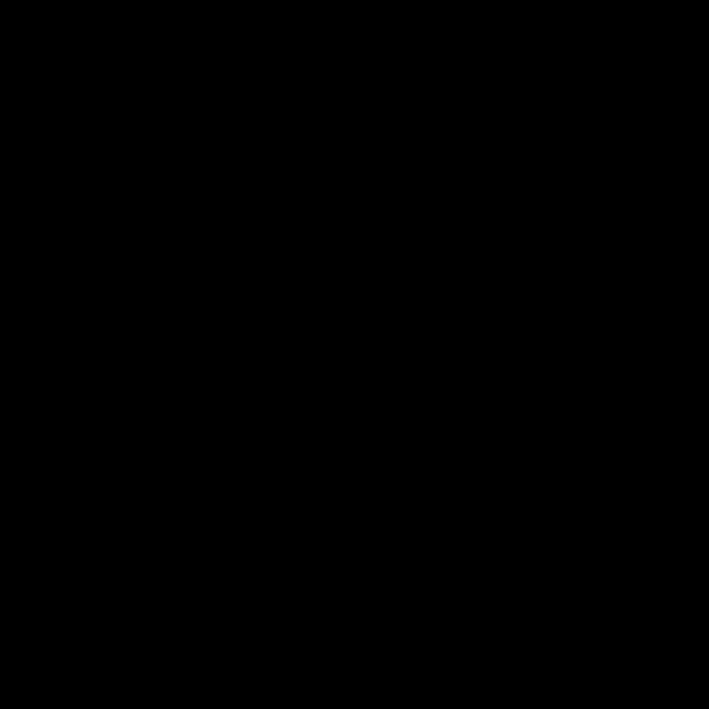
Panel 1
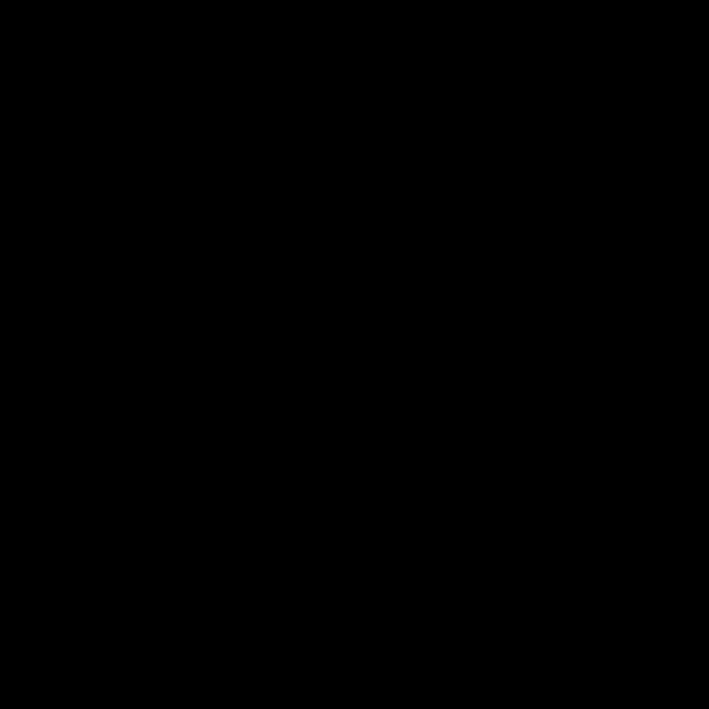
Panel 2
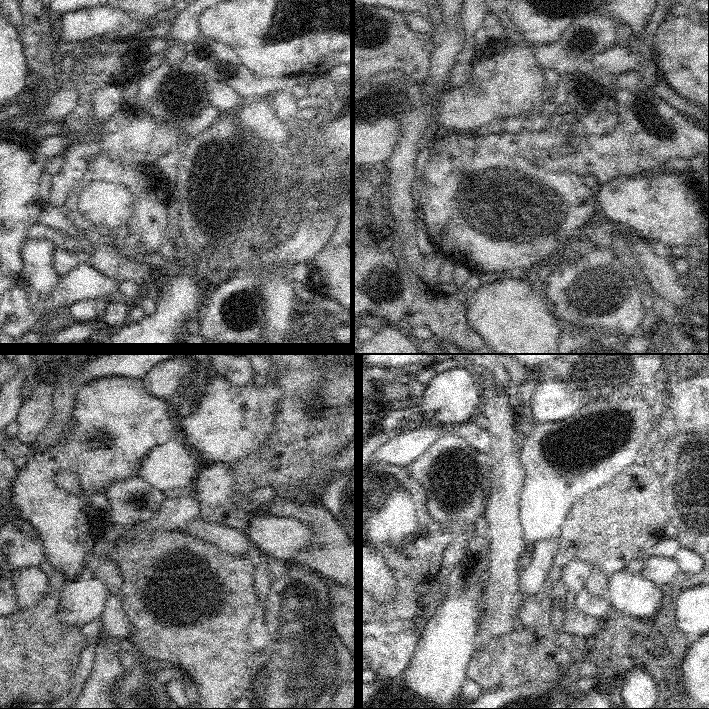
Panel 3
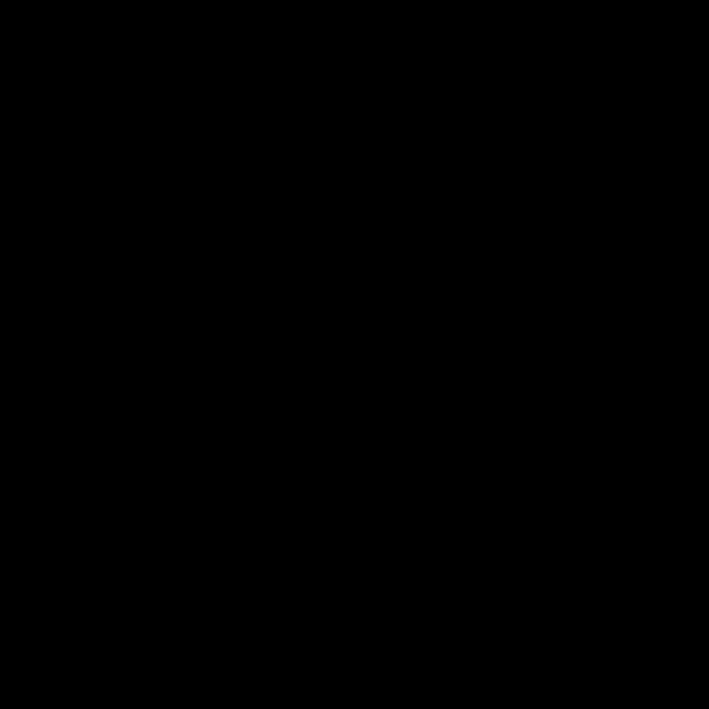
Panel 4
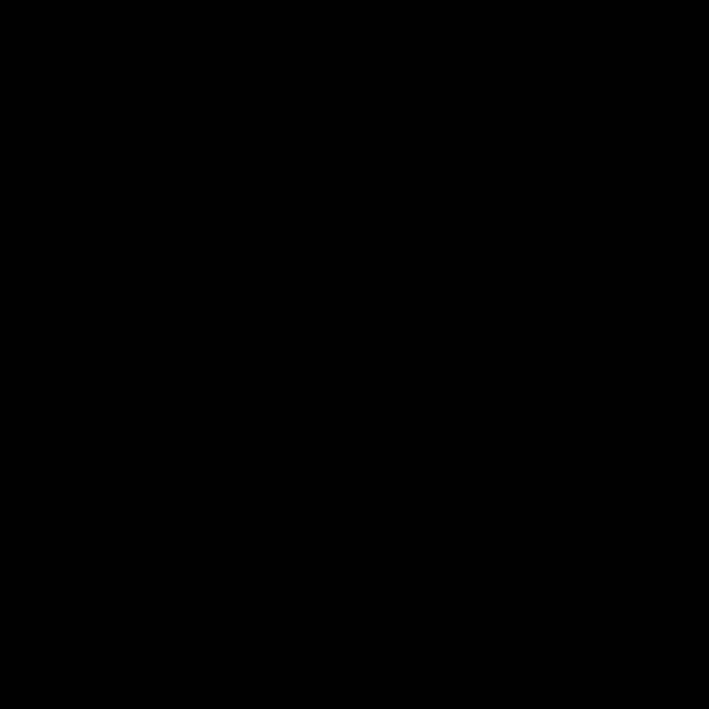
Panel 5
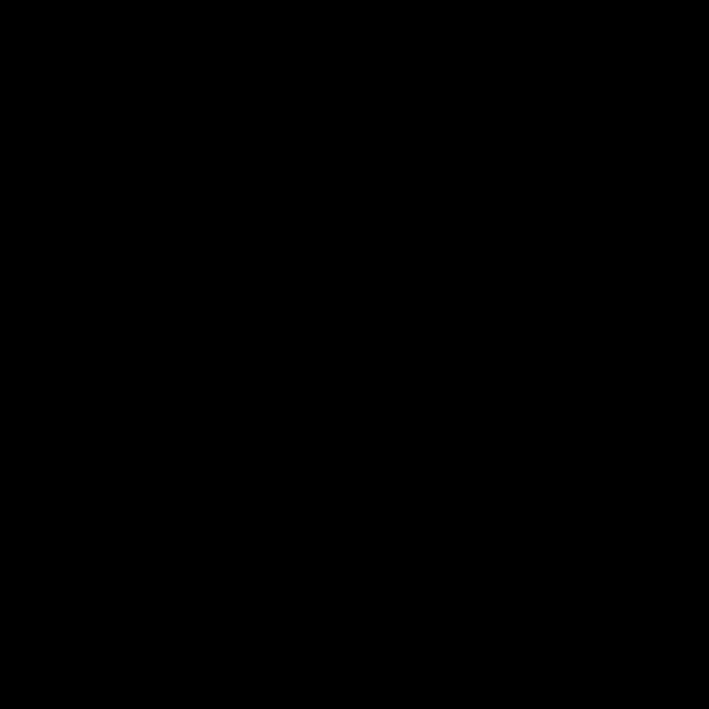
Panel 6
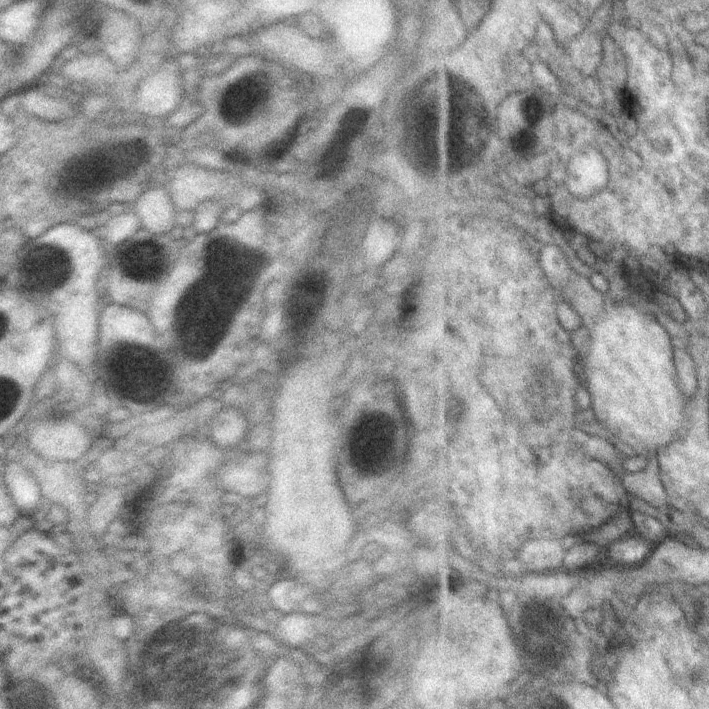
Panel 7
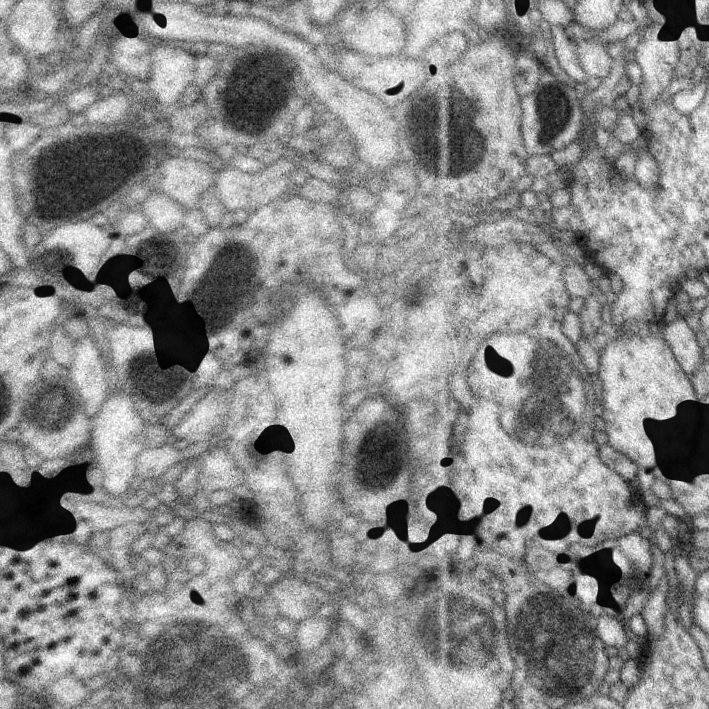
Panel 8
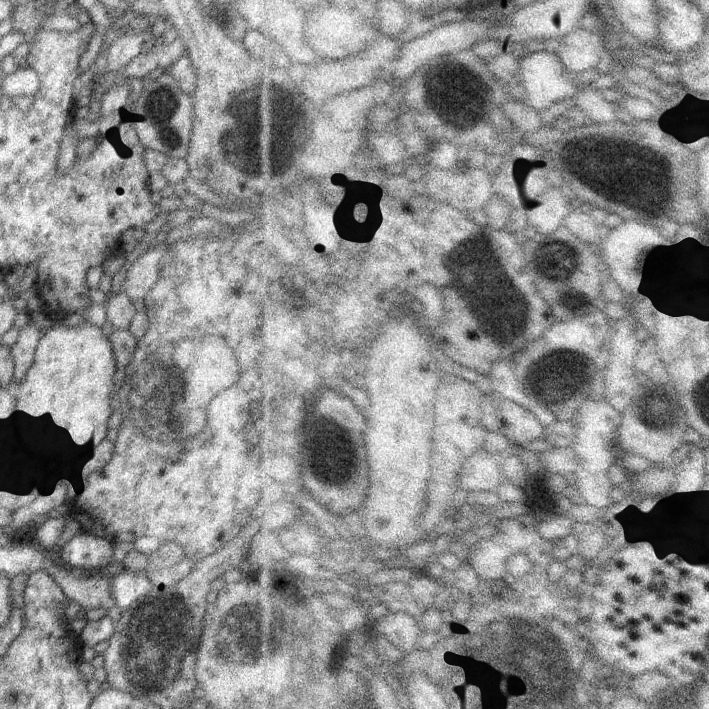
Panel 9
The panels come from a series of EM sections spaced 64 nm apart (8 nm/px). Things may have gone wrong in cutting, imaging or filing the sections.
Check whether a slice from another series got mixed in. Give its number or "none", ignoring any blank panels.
3

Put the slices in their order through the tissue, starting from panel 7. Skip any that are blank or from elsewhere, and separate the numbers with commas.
7, 9, 8

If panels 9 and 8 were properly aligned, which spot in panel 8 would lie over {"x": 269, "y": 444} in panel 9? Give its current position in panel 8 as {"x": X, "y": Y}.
{"x": 439, "y": 444}

